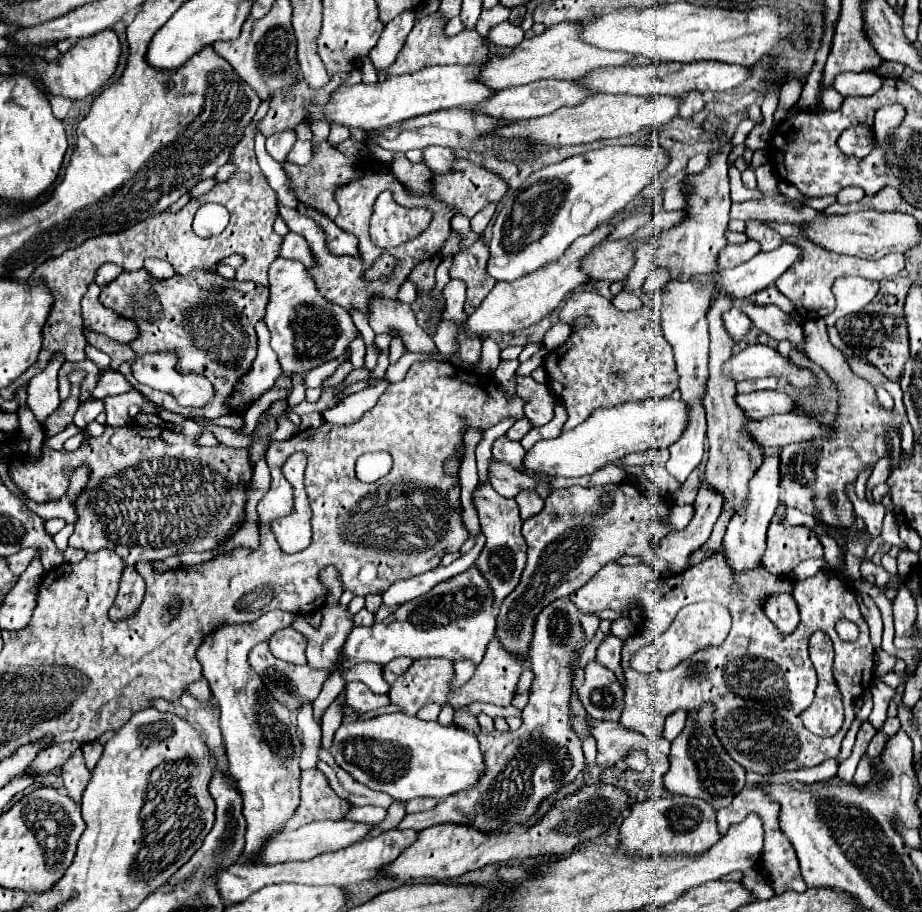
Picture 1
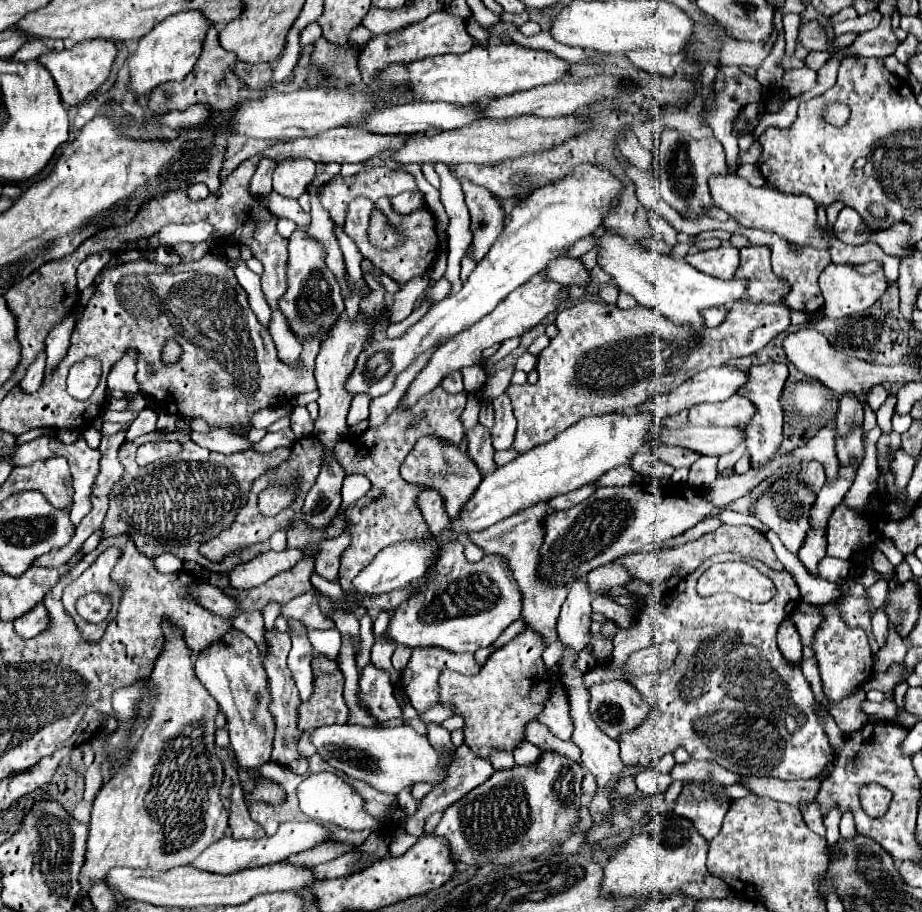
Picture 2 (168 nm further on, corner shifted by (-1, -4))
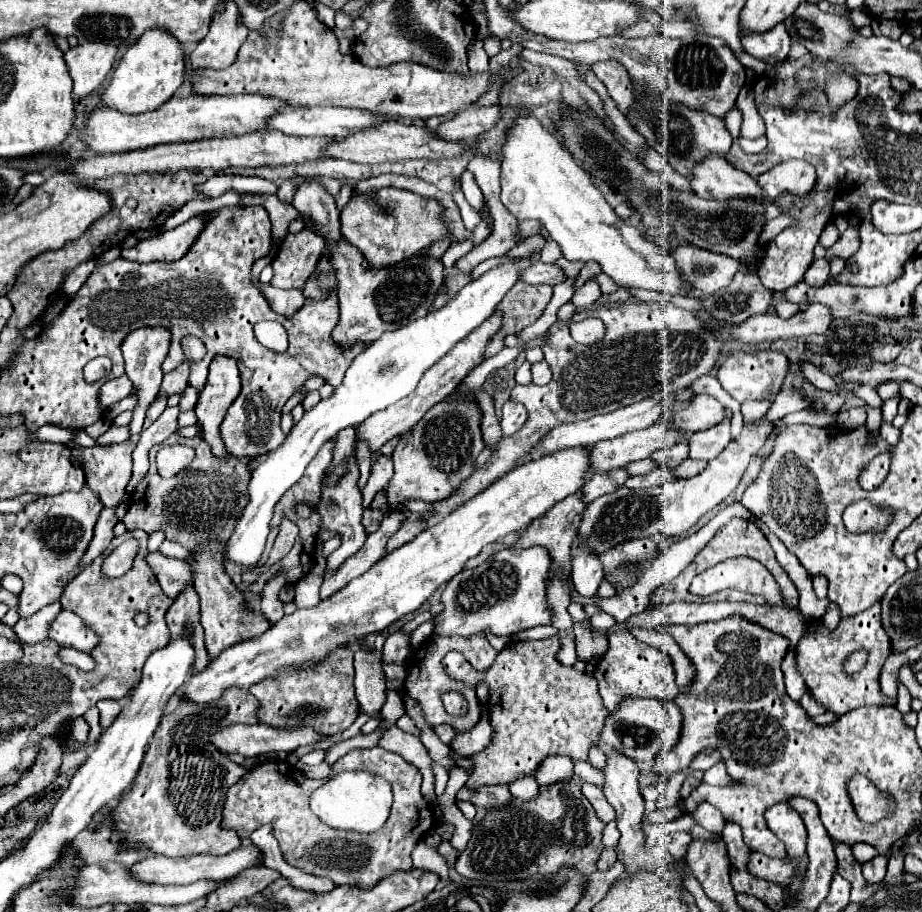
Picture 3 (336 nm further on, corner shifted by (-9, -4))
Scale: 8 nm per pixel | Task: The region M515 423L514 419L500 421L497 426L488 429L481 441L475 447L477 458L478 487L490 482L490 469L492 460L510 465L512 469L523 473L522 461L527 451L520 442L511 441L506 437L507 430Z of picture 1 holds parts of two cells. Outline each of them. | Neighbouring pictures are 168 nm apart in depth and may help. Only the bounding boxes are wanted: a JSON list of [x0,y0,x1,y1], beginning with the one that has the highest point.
[[475,418,515,487],[492,436,527,473]]

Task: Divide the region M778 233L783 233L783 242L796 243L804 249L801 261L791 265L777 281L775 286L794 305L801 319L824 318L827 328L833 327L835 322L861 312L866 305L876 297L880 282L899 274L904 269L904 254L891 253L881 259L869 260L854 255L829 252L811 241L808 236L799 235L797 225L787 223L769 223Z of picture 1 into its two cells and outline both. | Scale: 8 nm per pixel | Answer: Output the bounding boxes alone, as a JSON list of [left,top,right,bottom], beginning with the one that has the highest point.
[[769,223,904,319],[824,276,880,328]]

